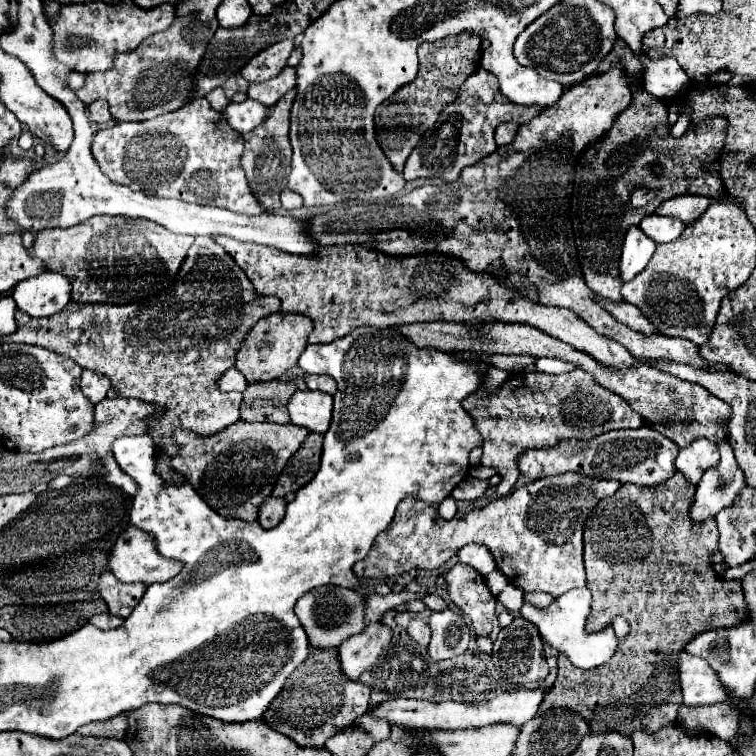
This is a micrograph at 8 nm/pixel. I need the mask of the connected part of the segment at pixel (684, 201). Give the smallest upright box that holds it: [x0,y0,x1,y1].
[655,195,713,225]

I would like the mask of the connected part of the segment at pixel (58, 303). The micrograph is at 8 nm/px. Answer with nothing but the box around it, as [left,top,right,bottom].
[13,271,71,317]

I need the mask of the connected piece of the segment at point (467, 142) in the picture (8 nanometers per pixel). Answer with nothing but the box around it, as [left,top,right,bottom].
[403,67,539,183]

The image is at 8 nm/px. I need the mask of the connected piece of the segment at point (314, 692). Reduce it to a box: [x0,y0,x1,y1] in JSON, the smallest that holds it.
[261,647,371,749]

